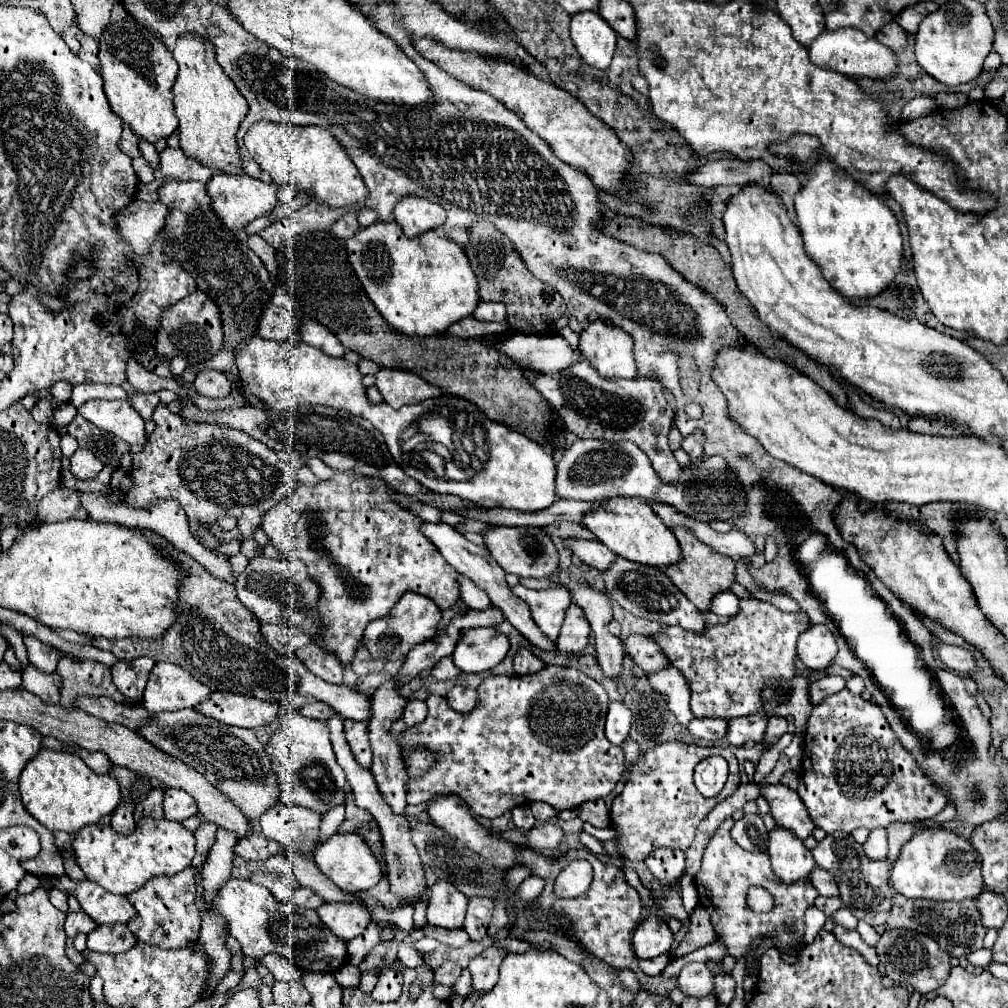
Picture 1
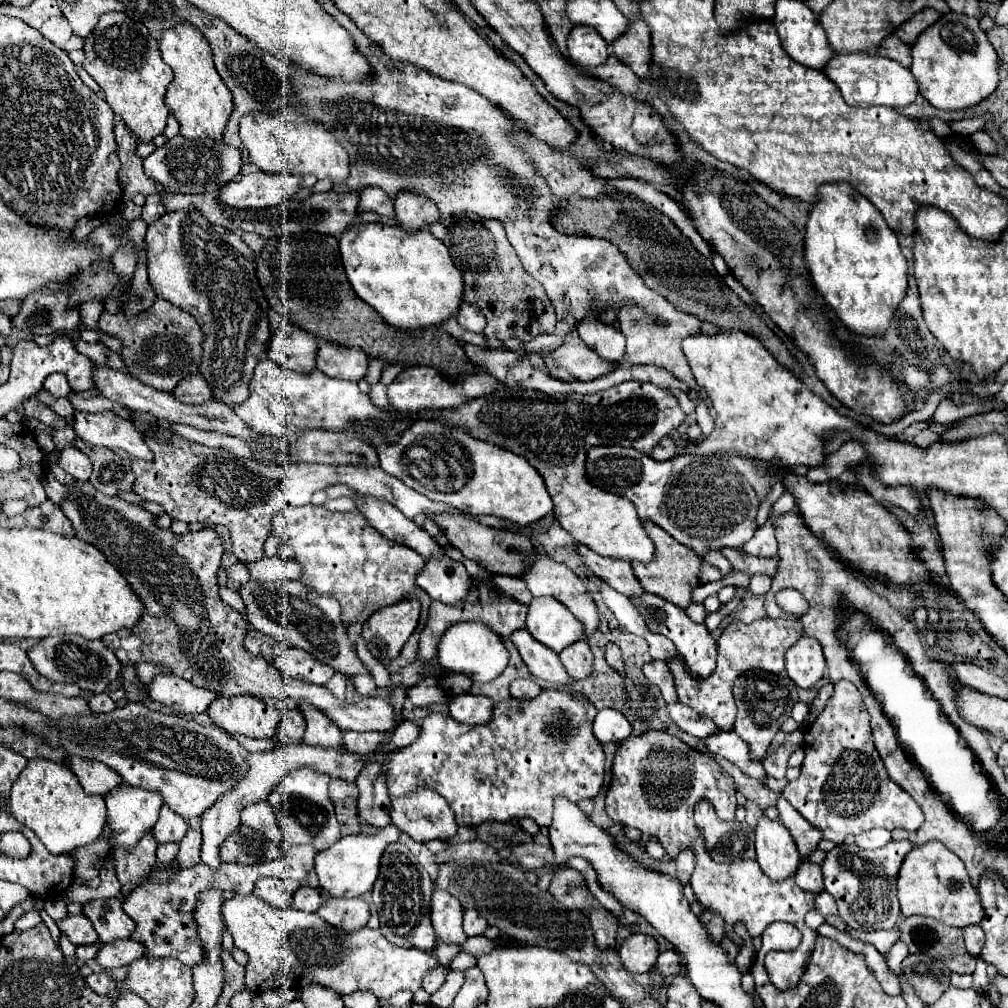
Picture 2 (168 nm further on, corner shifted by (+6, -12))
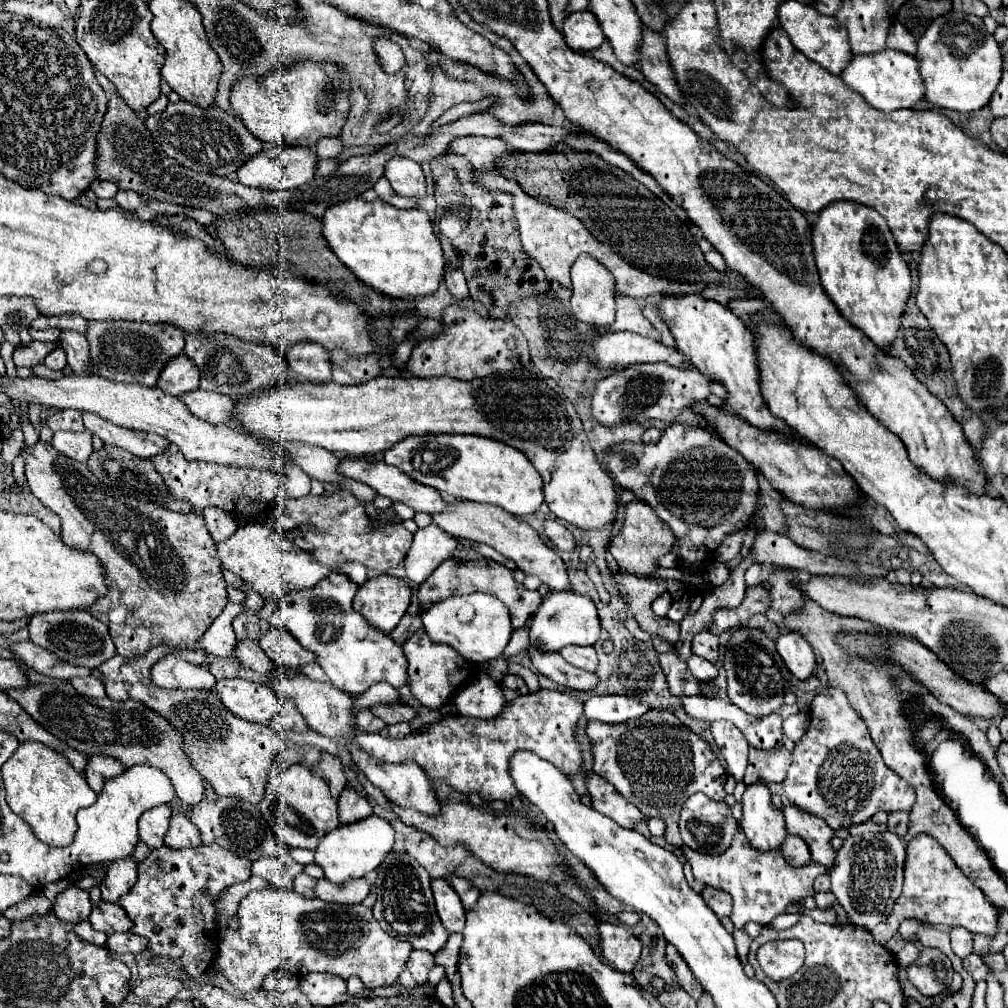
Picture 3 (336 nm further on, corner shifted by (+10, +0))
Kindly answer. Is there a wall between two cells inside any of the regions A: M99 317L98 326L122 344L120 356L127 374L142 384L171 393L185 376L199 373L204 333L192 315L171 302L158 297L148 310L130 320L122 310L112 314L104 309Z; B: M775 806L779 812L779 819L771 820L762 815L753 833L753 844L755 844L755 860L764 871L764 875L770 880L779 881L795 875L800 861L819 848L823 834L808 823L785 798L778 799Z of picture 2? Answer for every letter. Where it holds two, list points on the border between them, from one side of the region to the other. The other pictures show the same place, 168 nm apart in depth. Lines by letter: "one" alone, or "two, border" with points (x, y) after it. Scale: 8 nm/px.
A: one
B: two, border (779, 819), (793, 839), (801, 859)

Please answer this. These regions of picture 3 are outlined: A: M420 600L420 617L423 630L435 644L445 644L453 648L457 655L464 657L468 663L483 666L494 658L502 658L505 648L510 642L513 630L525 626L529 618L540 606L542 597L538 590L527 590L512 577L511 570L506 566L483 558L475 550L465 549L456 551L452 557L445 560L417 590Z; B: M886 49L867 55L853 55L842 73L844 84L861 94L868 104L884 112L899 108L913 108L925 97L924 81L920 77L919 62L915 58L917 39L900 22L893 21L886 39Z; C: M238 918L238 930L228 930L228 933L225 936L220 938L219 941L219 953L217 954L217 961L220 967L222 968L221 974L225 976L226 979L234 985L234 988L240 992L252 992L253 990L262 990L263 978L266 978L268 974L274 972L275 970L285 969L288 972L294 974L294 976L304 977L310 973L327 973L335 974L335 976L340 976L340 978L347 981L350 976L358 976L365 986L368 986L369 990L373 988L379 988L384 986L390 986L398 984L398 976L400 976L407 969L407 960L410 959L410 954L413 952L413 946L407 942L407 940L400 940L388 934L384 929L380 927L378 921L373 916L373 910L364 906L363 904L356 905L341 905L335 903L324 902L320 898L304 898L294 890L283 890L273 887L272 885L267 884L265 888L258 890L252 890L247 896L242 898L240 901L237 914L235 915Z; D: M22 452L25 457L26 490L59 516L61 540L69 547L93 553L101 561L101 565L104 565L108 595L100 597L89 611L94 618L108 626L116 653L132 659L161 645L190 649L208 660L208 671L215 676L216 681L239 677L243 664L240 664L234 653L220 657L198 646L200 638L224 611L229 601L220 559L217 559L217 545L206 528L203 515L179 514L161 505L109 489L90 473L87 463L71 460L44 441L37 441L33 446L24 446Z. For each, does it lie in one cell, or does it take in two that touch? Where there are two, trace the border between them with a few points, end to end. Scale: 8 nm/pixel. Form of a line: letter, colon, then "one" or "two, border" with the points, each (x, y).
A: two, border (422, 608), (446, 597), (475, 592), (488, 593), (504, 604), (513, 629)
B: two, border (886, 49), (899, 49), (914, 55)
C: one
D: one

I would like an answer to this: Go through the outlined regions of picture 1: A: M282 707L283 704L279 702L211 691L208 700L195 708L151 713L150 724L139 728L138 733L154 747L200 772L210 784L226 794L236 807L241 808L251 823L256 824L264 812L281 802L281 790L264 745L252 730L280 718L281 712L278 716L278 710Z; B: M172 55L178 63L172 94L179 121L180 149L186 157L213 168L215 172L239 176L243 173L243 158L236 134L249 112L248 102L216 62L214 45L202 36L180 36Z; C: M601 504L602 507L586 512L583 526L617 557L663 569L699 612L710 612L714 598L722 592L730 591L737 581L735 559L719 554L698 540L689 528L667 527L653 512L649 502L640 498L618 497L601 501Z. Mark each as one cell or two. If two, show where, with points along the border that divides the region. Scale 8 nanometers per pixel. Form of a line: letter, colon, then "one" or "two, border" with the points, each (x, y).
A: two, border (194, 710), (221, 723), (252, 729)
B: one
C: two, border (671, 527), (670, 529), (679, 543), (681, 559), (675, 564), (667, 565), (663, 569)

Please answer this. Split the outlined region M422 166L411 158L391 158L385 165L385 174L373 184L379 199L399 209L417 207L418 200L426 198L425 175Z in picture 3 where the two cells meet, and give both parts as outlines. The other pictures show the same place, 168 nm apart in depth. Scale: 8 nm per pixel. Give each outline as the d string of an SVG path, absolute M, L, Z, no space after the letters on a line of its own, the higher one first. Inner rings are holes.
M397 157L386 163L384 177L398 196L421 199L427 197L427 185L422 171L422 166L415 160Z
M382 176L376 183L373 184L373 190L378 194L379 199L384 199L384 202L394 206L399 209L409 209L413 207L417 207L419 199L415 198L403 198L403 196L398 196L398 194L394 193L394 189L388 179Z

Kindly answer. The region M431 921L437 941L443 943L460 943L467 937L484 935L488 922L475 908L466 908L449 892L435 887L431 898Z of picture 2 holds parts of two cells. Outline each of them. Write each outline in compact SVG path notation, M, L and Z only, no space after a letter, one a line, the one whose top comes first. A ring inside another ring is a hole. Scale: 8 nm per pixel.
M437 886L431 900L431 921L437 941L440 945L460 943L462 946L467 934L463 930L463 907L460 901Z
M475 908L463 909L463 930L467 937L484 935L488 928L488 922Z

